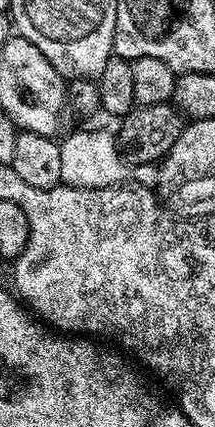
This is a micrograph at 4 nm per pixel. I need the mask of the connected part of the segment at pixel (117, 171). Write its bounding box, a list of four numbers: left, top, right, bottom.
[59,130,159,188]

